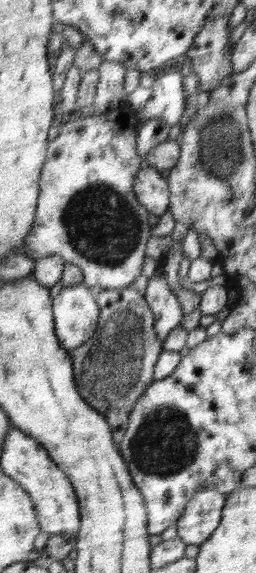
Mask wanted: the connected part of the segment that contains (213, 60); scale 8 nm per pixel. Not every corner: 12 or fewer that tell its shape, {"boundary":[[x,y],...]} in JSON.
{"boundary":[[229,16],[208,20],[186,52],[200,92],[233,75]]}

